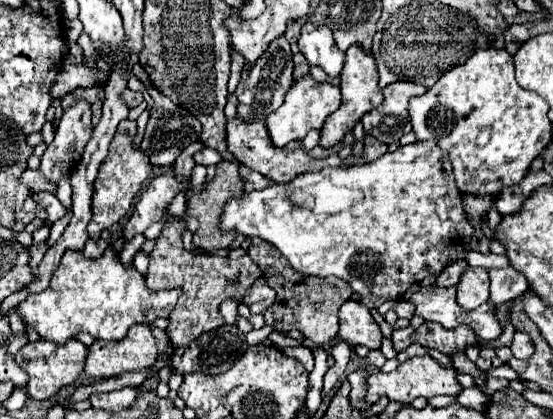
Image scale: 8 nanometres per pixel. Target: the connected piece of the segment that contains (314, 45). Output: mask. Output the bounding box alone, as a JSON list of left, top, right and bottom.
[299,22,343,78]

